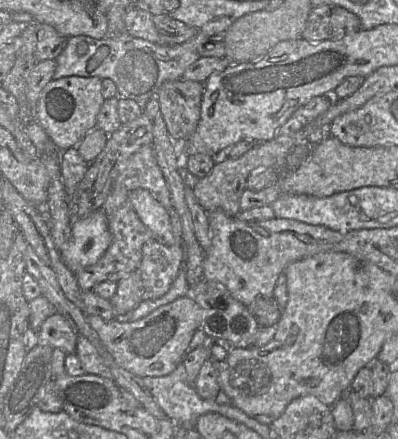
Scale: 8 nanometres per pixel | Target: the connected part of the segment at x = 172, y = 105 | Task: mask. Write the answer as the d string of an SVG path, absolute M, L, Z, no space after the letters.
M189 80L168 81L158 90L160 111L173 139L187 140L196 130L203 92L203 83Z

